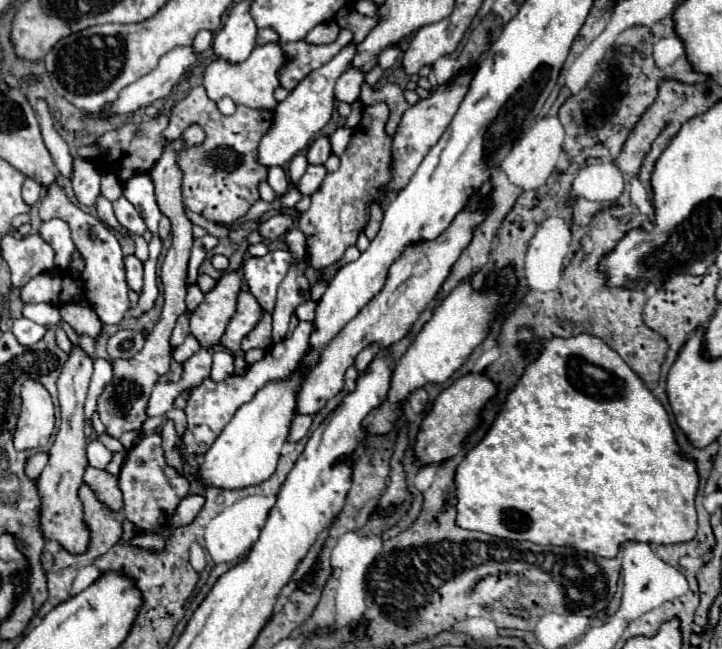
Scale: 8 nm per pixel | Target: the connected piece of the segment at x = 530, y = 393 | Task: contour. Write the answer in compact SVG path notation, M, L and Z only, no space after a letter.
M582 334L566 340L554 338L550 340L550 344L546 344L542 356L534 364L530 364L530 368L526 368L522 380L518 380L516 388L508 394L504 410L498 414L484 440L476 448L472 448L466 454L466 458L460 462L454 480L458 492L456 524L460 528L480 530L498 538L530 540L534 544L552 544L552 546L572 546L582 552L590 552L594 556L616 558L620 546L628 540L648 542L648 544L678 544L678 542L690 542L696 536L694 498L700 484L696 460L682 456L668 412L664 410L660 400L646 388L642 378L596 336Z

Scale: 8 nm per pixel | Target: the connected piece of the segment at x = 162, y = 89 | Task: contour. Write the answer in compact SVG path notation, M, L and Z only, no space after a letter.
M174 48L166 56L162 56L160 64L134 84L126 86L118 100L110 106L108 114L128 114L136 112L138 108L150 106L154 100L168 98L172 88L180 82L182 74L188 66L192 66L196 60L192 48Z

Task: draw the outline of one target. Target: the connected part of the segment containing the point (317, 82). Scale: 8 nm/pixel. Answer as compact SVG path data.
M350 42L328 64L324 64L322 68L310 72L310 76L306 76L292 90L292 94L276 106L274 124L270 126L270 132L262 138L262 144L258 148L258 162L260 164L264 164L264 166L284 166L300 150L304 150L308 146L308 142L326 126L326 122L332 116L334 102L336 102L334 84L352 66L354 56L356 56L356 44Z

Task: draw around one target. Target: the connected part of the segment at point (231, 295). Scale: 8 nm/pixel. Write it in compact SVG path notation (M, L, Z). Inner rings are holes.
M226 270L218 278L216 286L204 294L202 304L192 312L190 332L196 336L202 348L214 348L220 344L226 326L236 312L241 284L239 271Z

